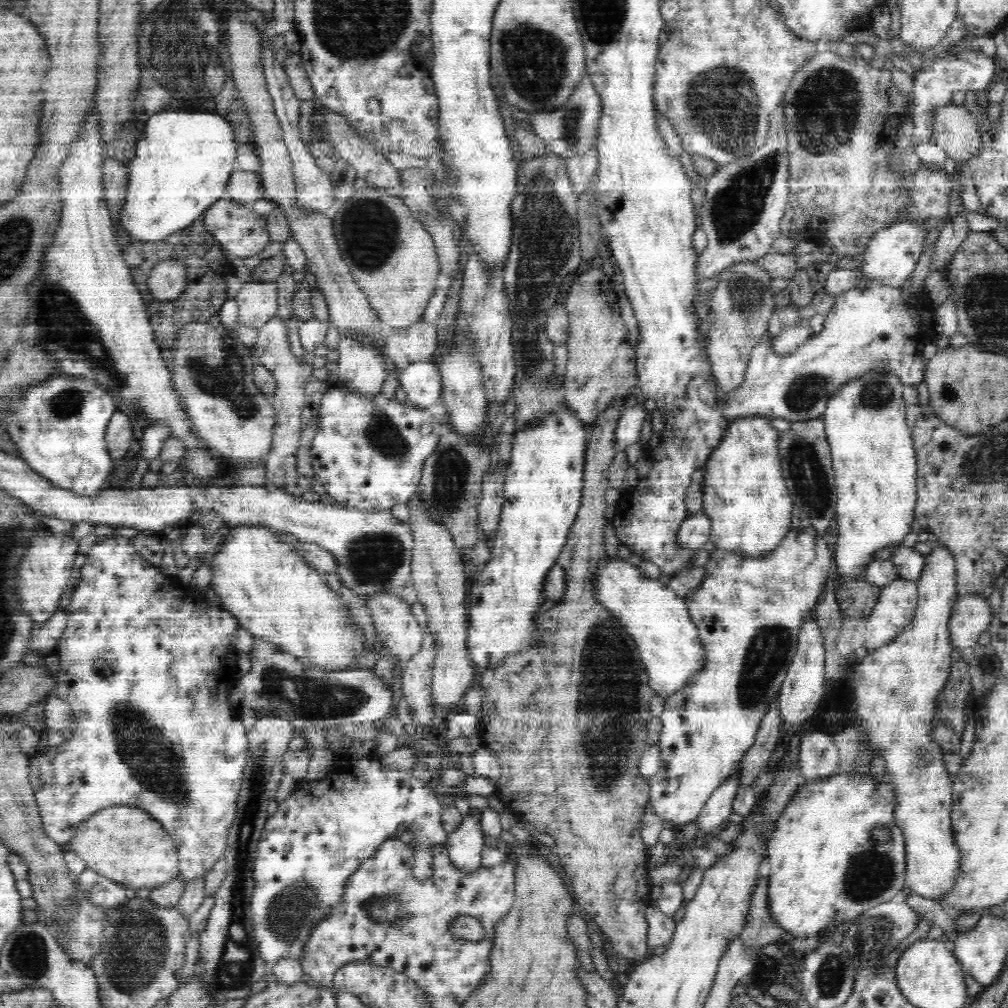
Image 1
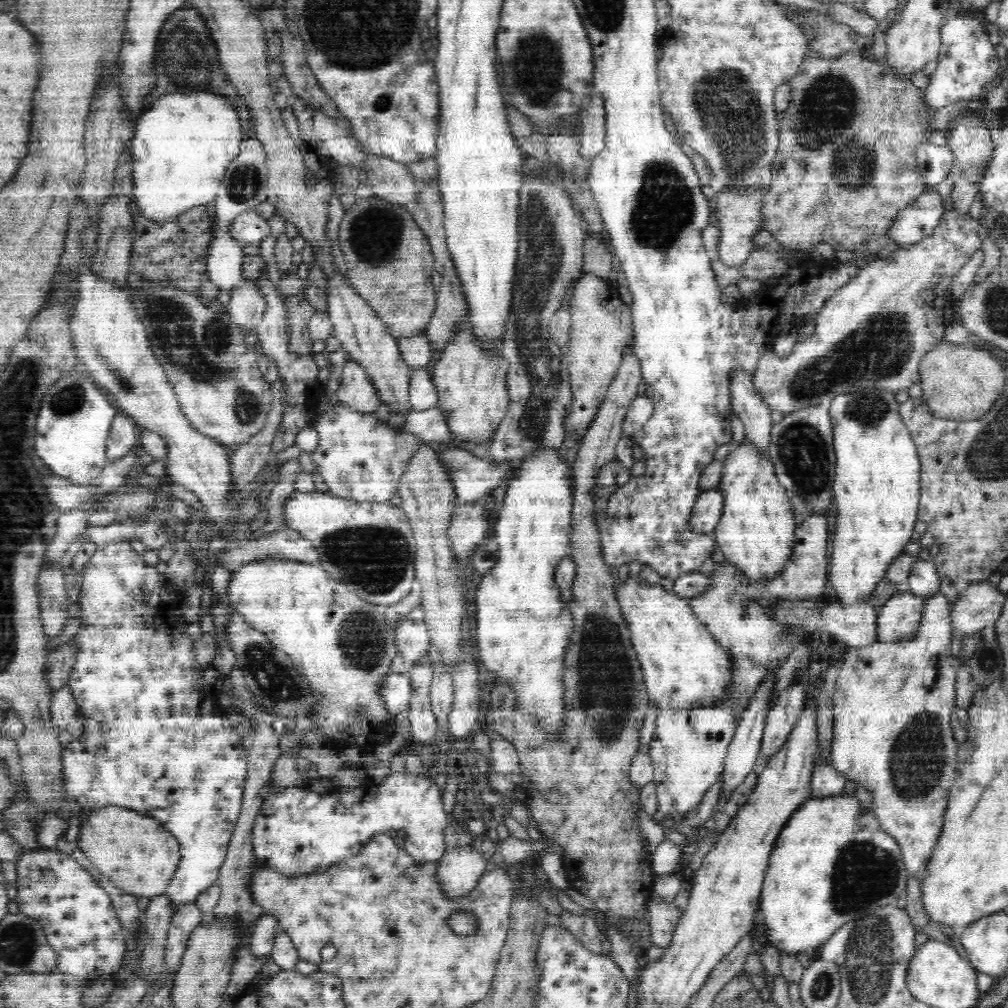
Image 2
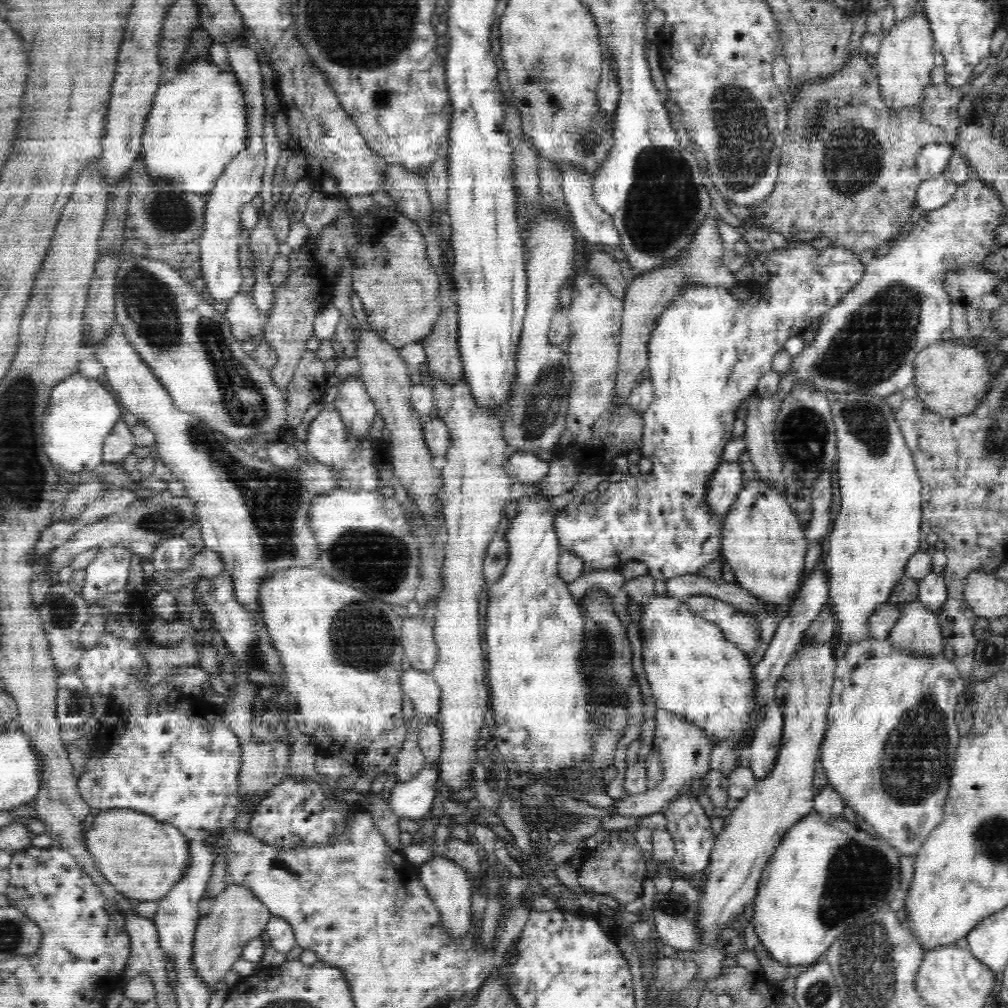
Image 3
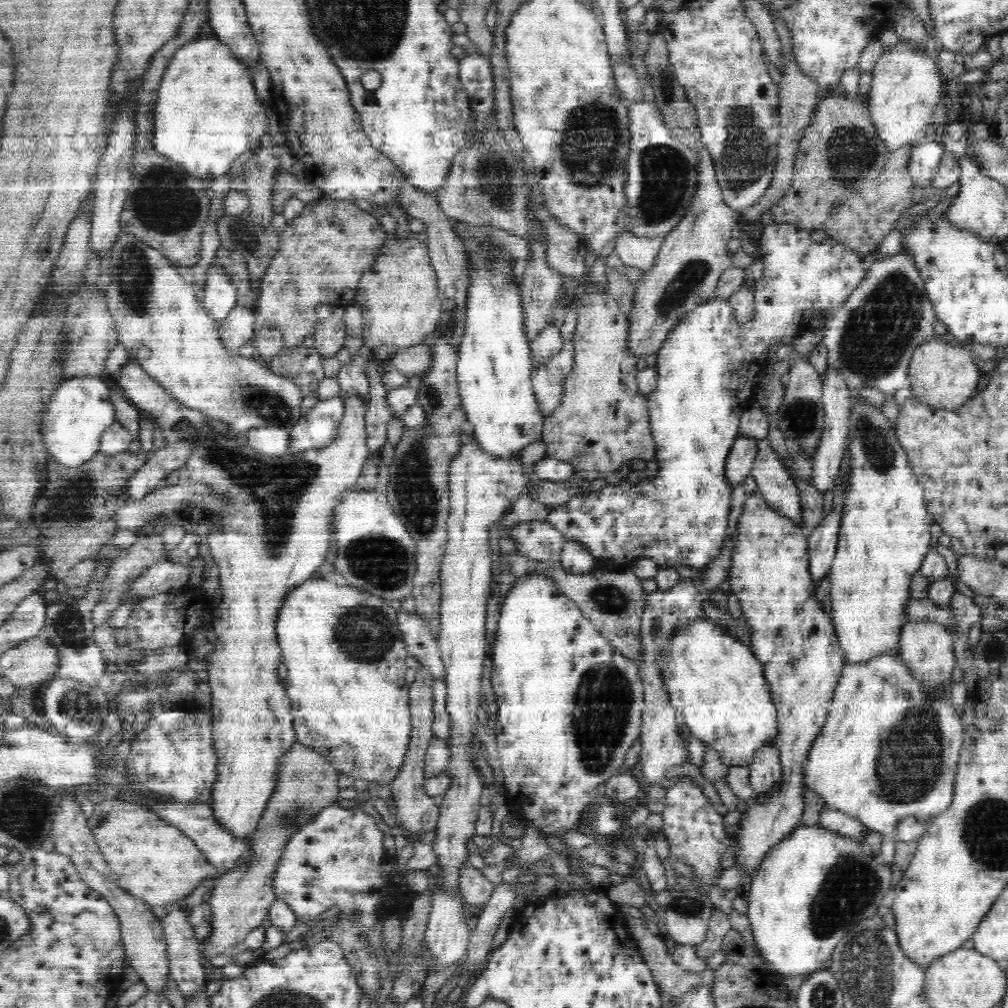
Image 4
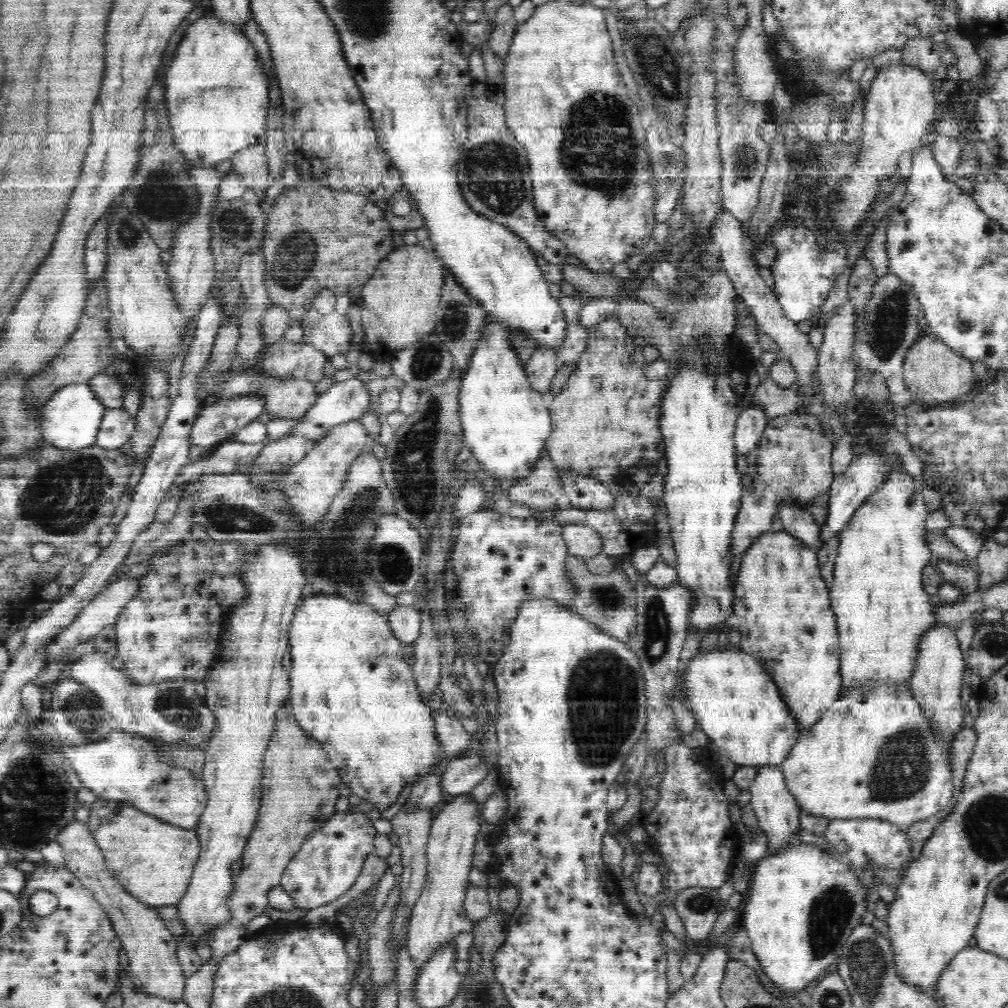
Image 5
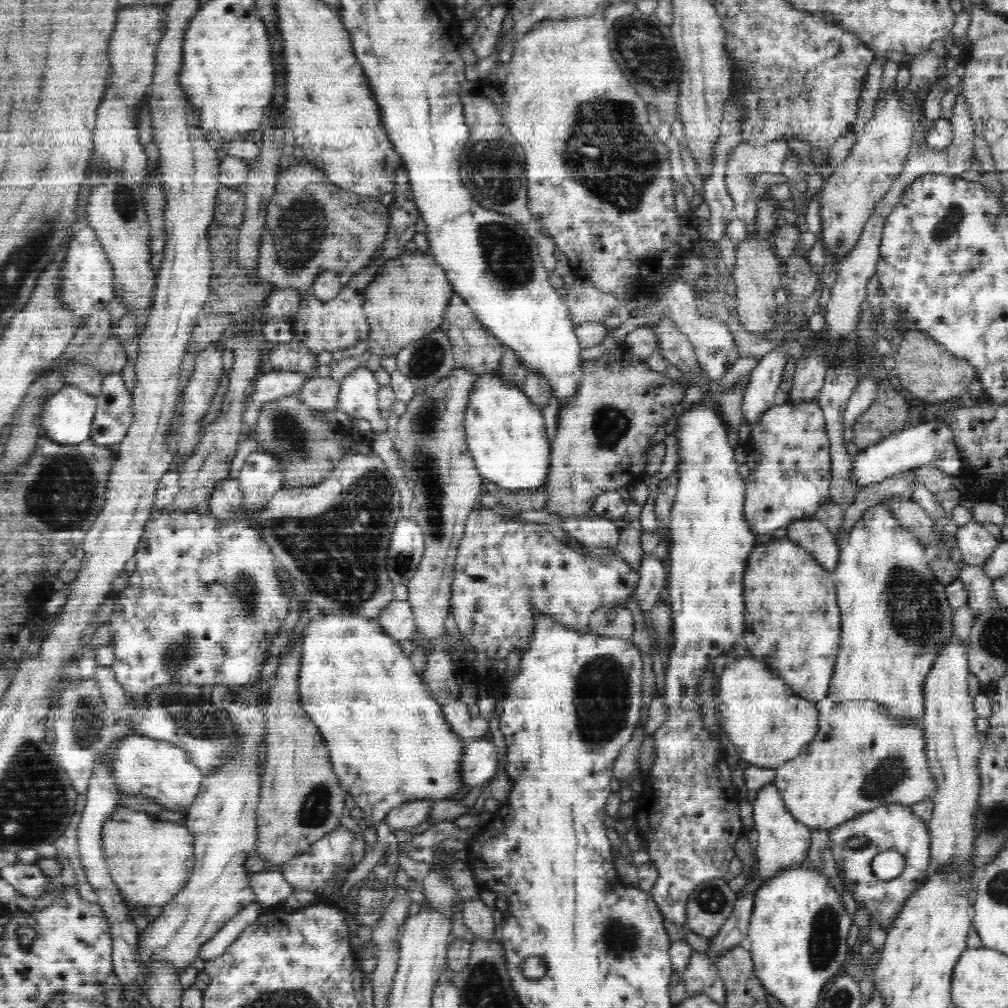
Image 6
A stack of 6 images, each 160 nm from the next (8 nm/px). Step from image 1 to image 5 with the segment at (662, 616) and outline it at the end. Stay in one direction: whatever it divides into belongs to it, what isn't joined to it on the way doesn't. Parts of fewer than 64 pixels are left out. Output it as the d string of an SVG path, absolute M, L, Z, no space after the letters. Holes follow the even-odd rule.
M730 645L725 651L716 647L707 655L694 657L689 663L685 679L686 704L690 706L697 723L722 751L725 760L730 760L738 766L779 767L806 732L804 723L800 723L799 716L784 702L780 687L775 678L768 674L762 662Z

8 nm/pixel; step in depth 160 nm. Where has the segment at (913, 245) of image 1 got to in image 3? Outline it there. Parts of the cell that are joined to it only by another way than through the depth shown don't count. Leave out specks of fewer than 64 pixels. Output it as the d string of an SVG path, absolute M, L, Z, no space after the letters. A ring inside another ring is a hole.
M944 172L939 178L922 181L916 193L917 208L929 213L952 200L958 186L950 176L950 173Z

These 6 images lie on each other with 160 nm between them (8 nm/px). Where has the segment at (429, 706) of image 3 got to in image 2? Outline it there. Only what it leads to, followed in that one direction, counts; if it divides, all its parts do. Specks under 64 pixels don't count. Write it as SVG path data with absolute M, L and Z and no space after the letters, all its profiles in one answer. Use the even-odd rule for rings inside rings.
M406 673L387 674L381 680L379 695L392 716L408 712L411 692L412 685Z

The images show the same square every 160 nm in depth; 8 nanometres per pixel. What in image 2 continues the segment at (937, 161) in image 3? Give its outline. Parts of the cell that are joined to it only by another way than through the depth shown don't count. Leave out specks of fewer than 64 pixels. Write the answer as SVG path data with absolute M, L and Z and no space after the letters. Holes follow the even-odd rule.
M928 142L918 147L916 154L923 181L932 188L947 178L954 165L954 154L947 146Z

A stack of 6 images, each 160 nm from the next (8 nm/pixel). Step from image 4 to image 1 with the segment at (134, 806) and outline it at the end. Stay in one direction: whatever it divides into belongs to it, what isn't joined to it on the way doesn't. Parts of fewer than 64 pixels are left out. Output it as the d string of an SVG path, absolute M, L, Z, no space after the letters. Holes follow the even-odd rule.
M109 806L82 821L80 826L76 827L74 838L65 848L78 854L87 868L130 889L154 889L166 885L179 874L176 844L172 838L168 838L168 833L160 826L160 822L148 816L144 809L136 806ZM104 850L124 850L124 852L104 852Z

